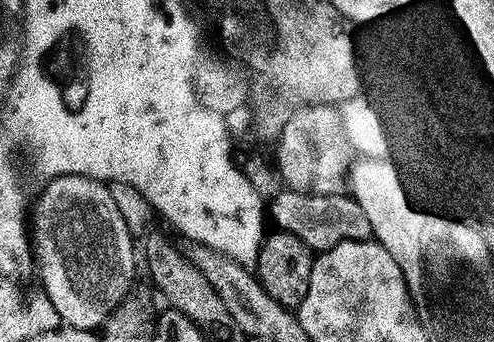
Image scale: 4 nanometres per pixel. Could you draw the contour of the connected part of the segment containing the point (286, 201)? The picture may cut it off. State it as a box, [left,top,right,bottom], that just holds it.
[269,191,372,253]

